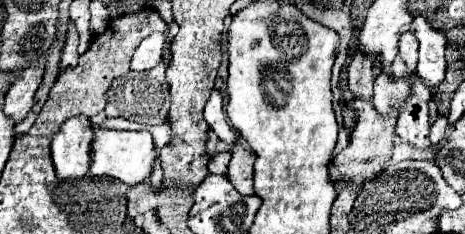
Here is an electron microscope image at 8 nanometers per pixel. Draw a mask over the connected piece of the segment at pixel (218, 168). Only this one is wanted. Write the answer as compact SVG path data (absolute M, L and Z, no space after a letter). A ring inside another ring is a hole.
M218 152L218 154L210 156L208 170L210 170L212 174L224 174L226 168L228 168L228 162L230 162L230 152Z

